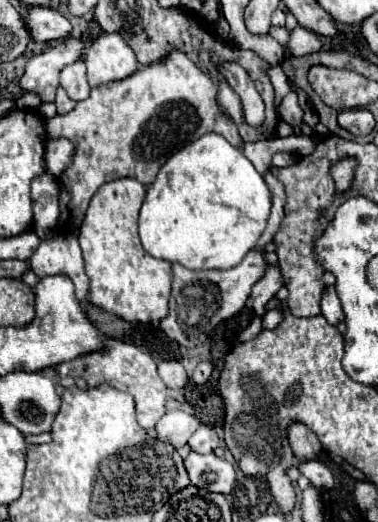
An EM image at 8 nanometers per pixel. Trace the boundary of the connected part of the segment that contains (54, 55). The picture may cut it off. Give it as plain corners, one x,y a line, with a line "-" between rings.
66,37
60,43
56,43
54,47
50,47
48,51
34,55
28,65
26,71
20,79
20,87
22,91
36,91
42,101
54,101
54,93
58,89
58,73
80,59
82,49
86,47
86,43
82,39
74,39
74,37

